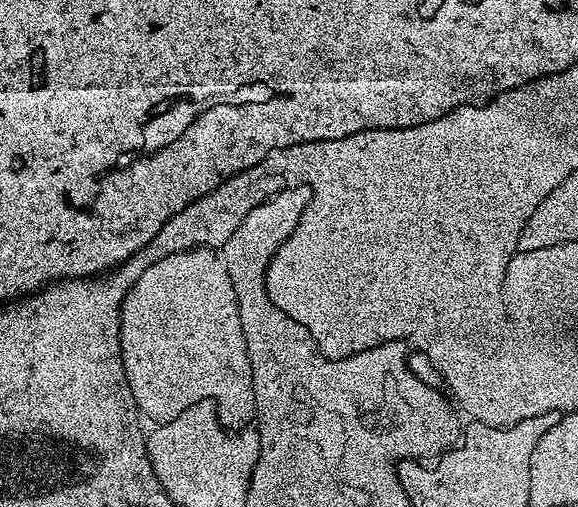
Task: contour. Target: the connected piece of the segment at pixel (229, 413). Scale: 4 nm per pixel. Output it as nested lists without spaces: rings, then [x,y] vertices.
[[[191,248],[189,250],[181,250],[179,254],[169,254],[164,256],[164,260],[156,260],[156,264],[152,264],[152,268],[148,268],[144,272],[144,276],[140,276],[140,280],[136,280],[136,284],[132,284],[132,288],[128,292],[128,296],[124,296],[124,304],[122,305],[120,324],[120,348],[122,349],[122,363],[124,364],[124,372],[126,373],[126,383],[130,389],[131,396],[136,400],[136,408],[138,409],[138,419],[142,425],[142,434],[152,436],[152,434],[158,434],[160,430],[164,430],[164,426],[158,426],[158,424],[164,424],[168,422],[170,418],[174,418],[184,406],[188,404],[202,404],[204,400],[208,400],[208,396],[220,396],[218,400],[222,402],[224,406],[224,422],[226,424],[236,424],[236,422],[242,422],[244,418],[248,418],[248,414],[251,412],[251,392],[250,392],[250,373],[249,366],[246,365],[246,354],[244,354],[244,346],[242,343],[242,336],[240,332],[232,334],[232,332],[224,332],[216,326],[214,322],[214,302],[212,300],[192,300],[192,292],[196,290],[204,290],[204,276],[200,276],[200,270],[202,266],[208,266],[212,268],[212,258],[208,258],[208,248]]]

